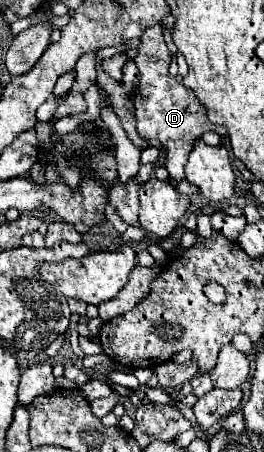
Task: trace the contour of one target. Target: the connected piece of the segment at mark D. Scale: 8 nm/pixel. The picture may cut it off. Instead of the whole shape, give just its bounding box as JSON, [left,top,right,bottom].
[133,24,217,180]

